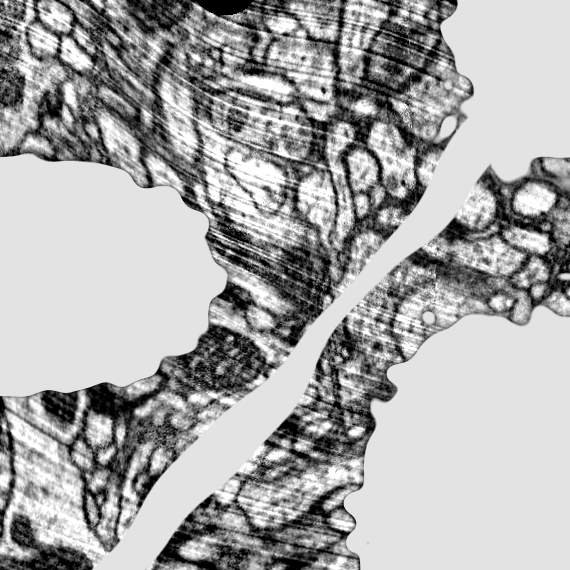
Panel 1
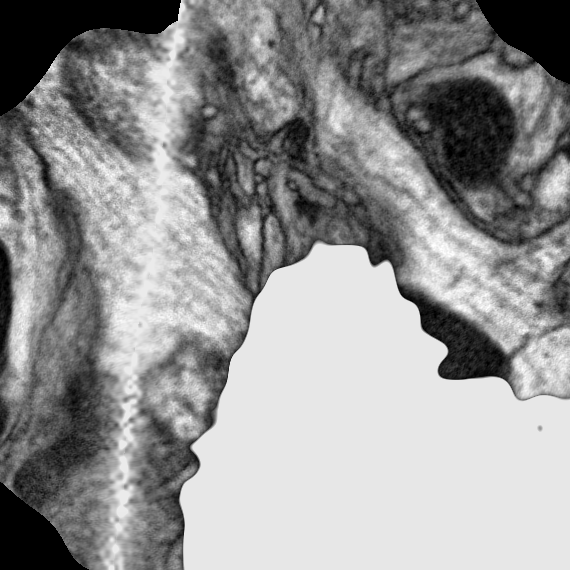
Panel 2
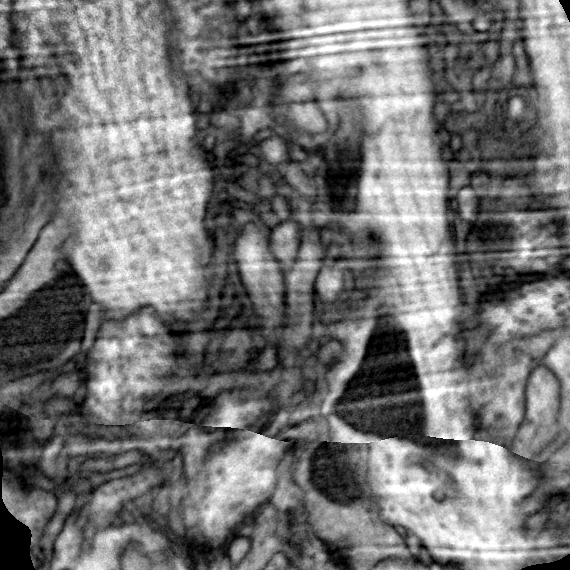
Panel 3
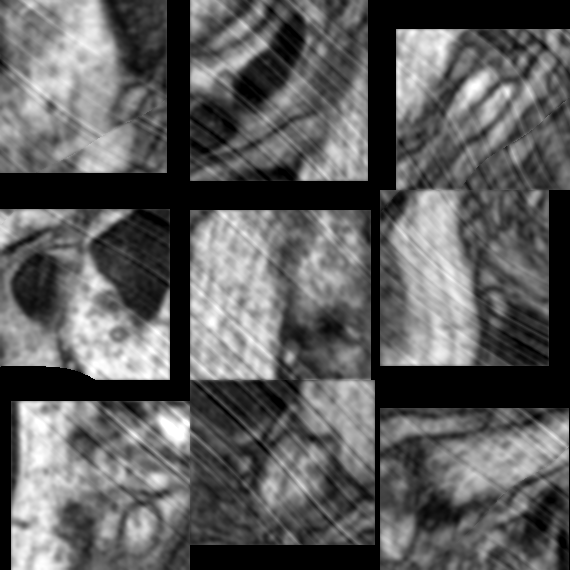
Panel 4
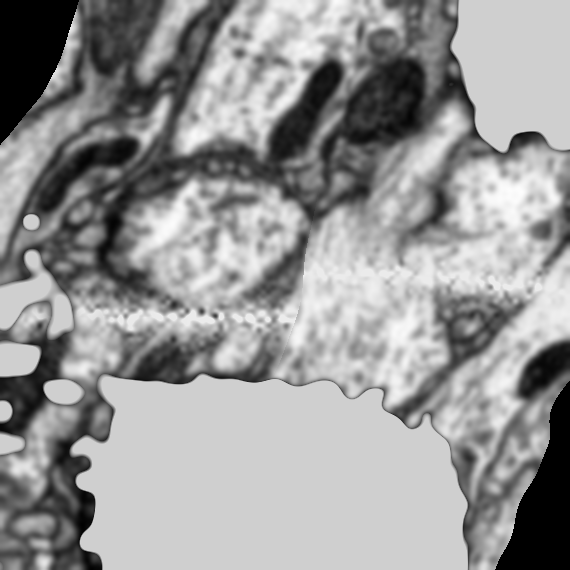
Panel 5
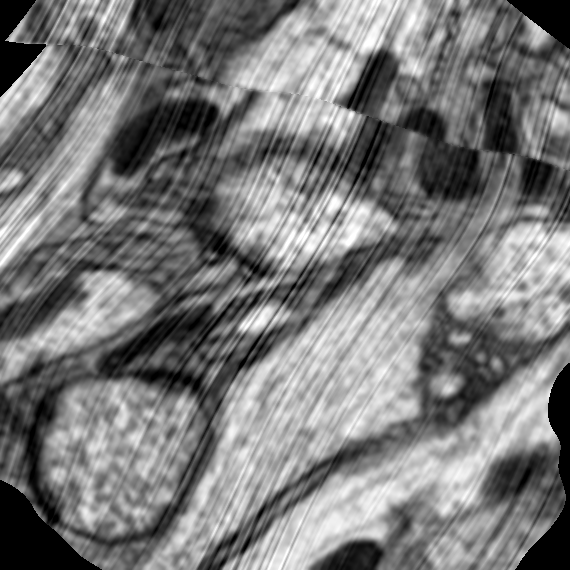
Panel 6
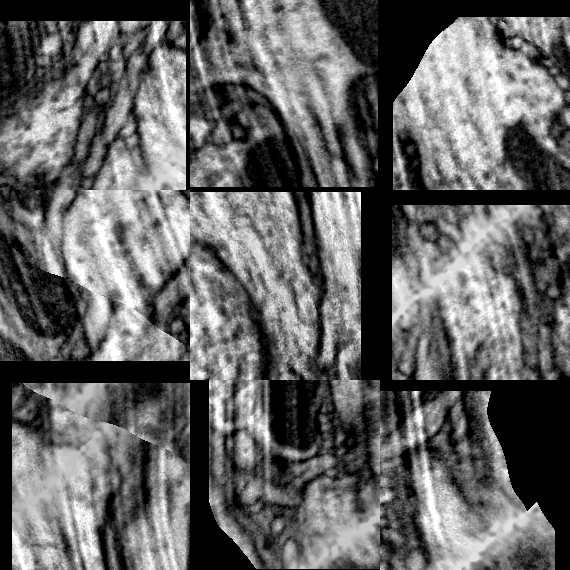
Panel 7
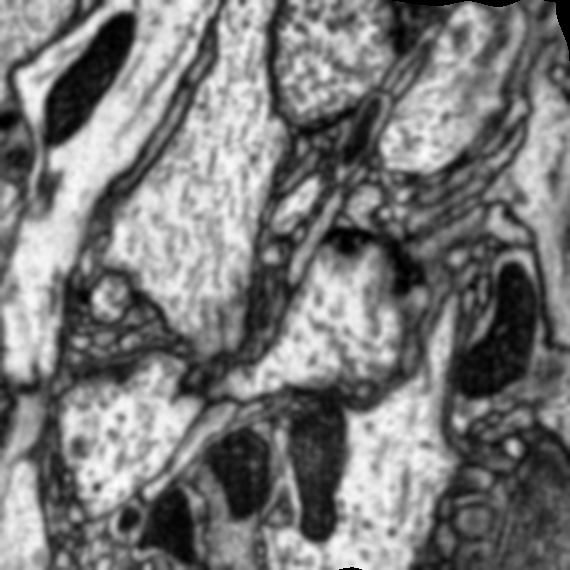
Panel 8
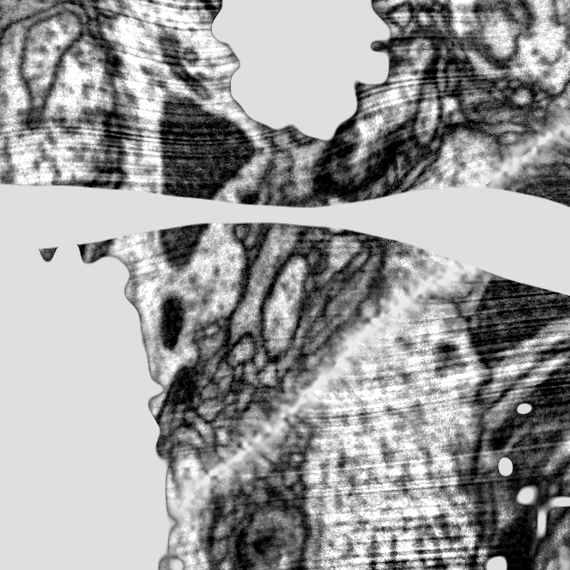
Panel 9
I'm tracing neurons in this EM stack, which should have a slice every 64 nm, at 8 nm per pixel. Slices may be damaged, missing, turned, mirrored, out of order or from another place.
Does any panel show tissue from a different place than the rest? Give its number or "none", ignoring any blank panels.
1

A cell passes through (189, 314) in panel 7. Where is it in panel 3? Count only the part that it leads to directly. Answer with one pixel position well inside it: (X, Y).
(196, 448)

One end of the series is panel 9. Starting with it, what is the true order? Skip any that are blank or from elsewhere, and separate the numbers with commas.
9, 3, 4, 2, 7, 8, 6, 5

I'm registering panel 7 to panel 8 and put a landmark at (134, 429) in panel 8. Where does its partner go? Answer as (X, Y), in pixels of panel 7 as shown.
(123, 239)

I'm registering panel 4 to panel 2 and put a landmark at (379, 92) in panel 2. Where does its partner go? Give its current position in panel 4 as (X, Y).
(472, 253)

